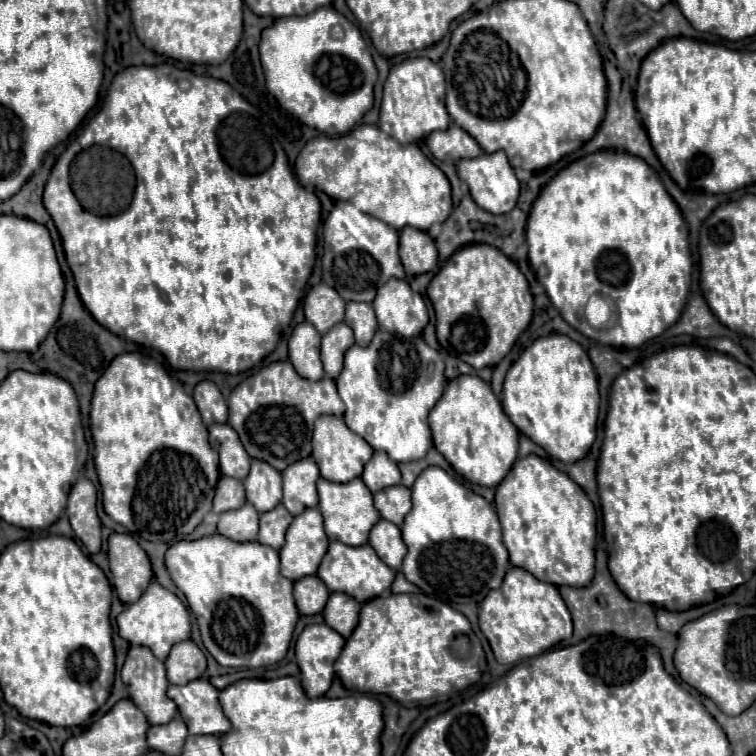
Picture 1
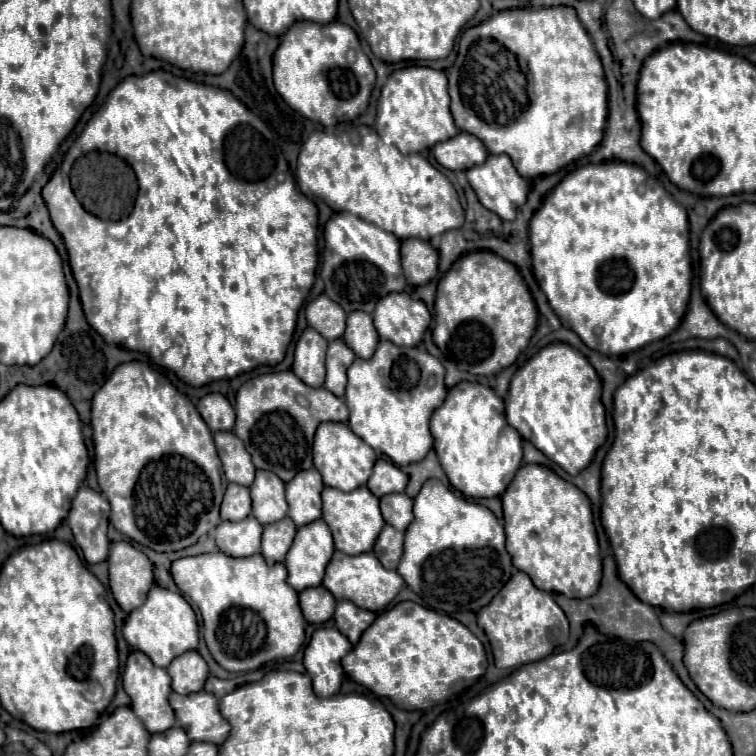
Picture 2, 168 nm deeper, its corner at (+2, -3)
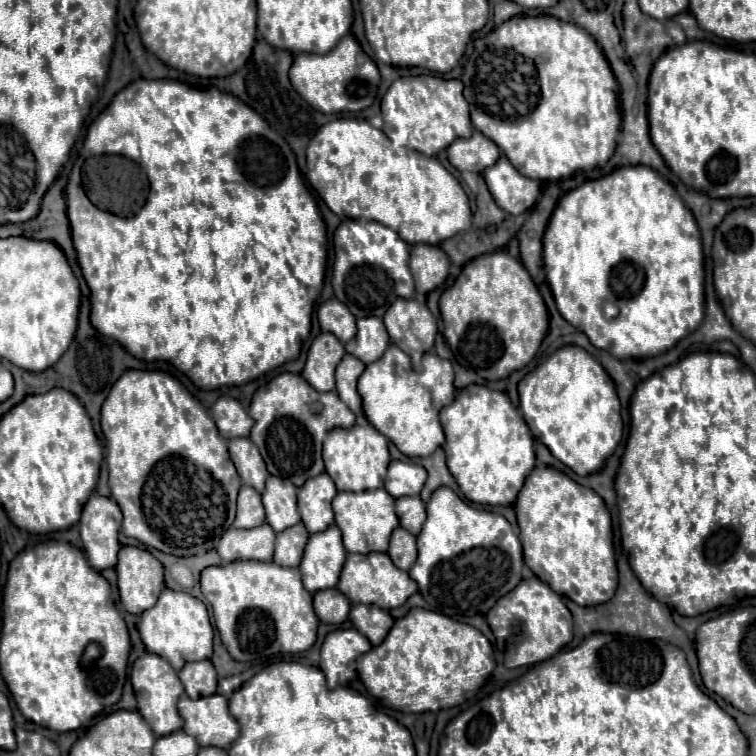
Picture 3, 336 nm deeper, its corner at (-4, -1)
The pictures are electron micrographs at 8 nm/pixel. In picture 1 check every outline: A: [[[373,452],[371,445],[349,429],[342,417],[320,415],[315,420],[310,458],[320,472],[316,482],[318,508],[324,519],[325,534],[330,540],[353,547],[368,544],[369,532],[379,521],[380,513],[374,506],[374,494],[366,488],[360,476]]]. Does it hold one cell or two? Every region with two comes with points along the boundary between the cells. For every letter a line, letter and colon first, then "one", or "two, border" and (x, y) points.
A: two, border (320, 476), (335, 482), (346, 482), (355, 477), (359, 478)

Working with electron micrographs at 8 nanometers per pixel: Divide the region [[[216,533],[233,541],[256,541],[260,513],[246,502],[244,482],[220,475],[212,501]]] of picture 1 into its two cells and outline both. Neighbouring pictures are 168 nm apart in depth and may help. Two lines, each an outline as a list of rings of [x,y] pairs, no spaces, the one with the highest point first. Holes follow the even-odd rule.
[[[220,475],[212,501],[211,515],[241,508],[246,503],[244,482],[233,477]]]
[[[249,502],[241,508],[216,515],[216,533],[233,541],[256,541],[260,513]]]

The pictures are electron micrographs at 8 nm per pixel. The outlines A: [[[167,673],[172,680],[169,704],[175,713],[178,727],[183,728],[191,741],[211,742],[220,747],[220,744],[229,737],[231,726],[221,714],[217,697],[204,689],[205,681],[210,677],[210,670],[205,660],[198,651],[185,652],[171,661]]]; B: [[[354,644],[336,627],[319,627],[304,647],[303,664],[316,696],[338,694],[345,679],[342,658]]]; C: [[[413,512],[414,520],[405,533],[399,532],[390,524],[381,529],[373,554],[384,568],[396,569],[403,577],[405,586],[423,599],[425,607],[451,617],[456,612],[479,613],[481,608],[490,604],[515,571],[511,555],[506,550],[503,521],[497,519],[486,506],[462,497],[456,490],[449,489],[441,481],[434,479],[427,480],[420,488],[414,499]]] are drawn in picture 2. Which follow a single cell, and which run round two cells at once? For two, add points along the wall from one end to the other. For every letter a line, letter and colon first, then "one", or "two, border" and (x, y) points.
A: two, border (204, 689), (185, 694), (172, 691)
B: one
C: two, border (404, 533), (403, 553), (396, 569)

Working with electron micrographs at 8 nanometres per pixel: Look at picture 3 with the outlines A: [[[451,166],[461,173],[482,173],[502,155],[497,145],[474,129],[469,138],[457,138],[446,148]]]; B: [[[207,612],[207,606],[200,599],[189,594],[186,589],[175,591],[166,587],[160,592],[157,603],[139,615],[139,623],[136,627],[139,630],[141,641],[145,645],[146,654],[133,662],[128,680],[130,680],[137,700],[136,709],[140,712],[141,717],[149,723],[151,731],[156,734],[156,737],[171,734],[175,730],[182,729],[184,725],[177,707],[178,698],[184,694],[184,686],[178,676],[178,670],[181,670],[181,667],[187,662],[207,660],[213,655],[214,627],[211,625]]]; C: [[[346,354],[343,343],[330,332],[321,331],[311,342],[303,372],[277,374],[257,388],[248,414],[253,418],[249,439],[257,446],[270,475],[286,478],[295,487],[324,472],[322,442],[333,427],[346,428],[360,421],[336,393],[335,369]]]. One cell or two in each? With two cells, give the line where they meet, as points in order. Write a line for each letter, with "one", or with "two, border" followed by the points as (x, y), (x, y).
A: one
B: two, border (146, 652), (151, 651), (160, 655), (177, 671)
C: two, border (301, 373), (316, 389), (321, 391), (334, 390)

